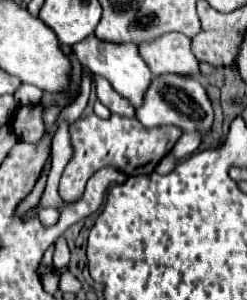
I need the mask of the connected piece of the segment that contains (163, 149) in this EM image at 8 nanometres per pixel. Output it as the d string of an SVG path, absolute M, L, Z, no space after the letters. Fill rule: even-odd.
M91 115L87 119L77 119L69 127L69 135L73 156L63 171L58 192L65 201L77 201L83 195L91 175L107 165L123 169L127 173L131 171L131 175L155 171L157 163L171 151L175 141L181 137L181 131L177 127L145 129L137 119L127 119L121 115L111 115L109 119L99 119L97 115Z

